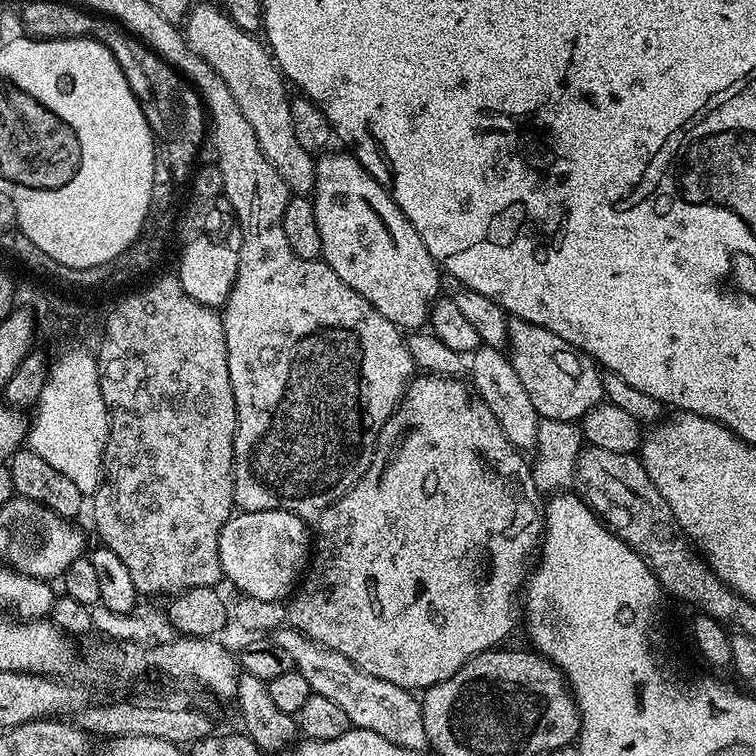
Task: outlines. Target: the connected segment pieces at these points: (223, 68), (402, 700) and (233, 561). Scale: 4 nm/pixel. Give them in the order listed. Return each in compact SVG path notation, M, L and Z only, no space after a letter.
M193 3L182 21L182 31L190 50L210 62L218 78L230 86L230 94L234 94L234 102L238 102L246 122L250 122L262 154L266 154L278 174L282 174L289 193L311 193L316 187L316 160L313 153L302 148L294 135L290 95L284 89L286 80L274 63L271 51L253 33L242 30L214 4Z
M281 626L275 630L274 639L278 646L282 646L282 650L286 650L286 654L290 654L293 669L300 672L306 682L310 682L313 693L336 703L346 713L351 727L374 730L374 734L382 734L386 742L394 742L394 746L414 750L417 754L428 748L425 727L422 726L420 700L412 697L415 695L409 689L366 674L354 666L354 662L342 658L342 654L314 643L297 628Z
M286 510L237 511L222 526L218 538L223 579L250 598L283 601L310 563L310 528L304 524L305 517Z

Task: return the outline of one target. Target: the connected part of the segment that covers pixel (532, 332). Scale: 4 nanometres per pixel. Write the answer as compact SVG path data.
M512 318L508 322L507 347L512 348L510 359L514 370L541 418L566 423L580 422L589 410L605 399L600 381L601 369L592 362L584 365L581 353L558 338L558 334Z

